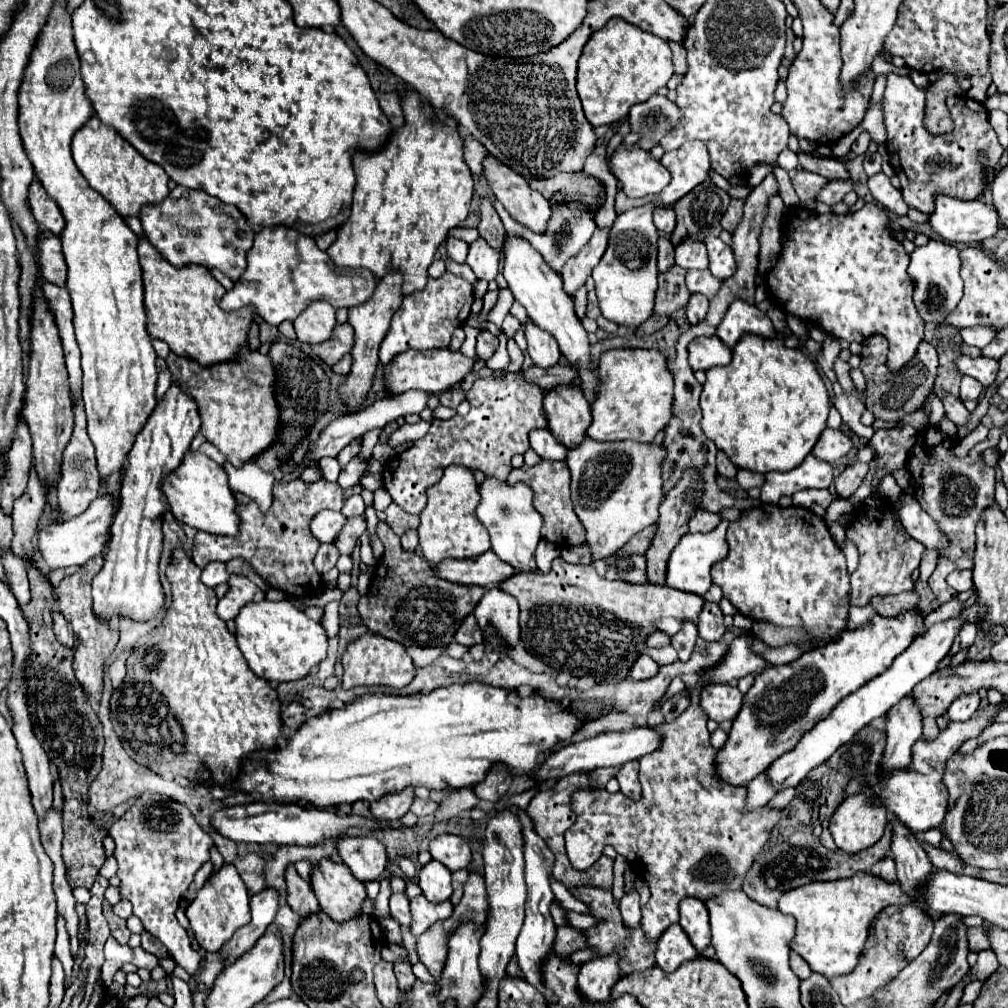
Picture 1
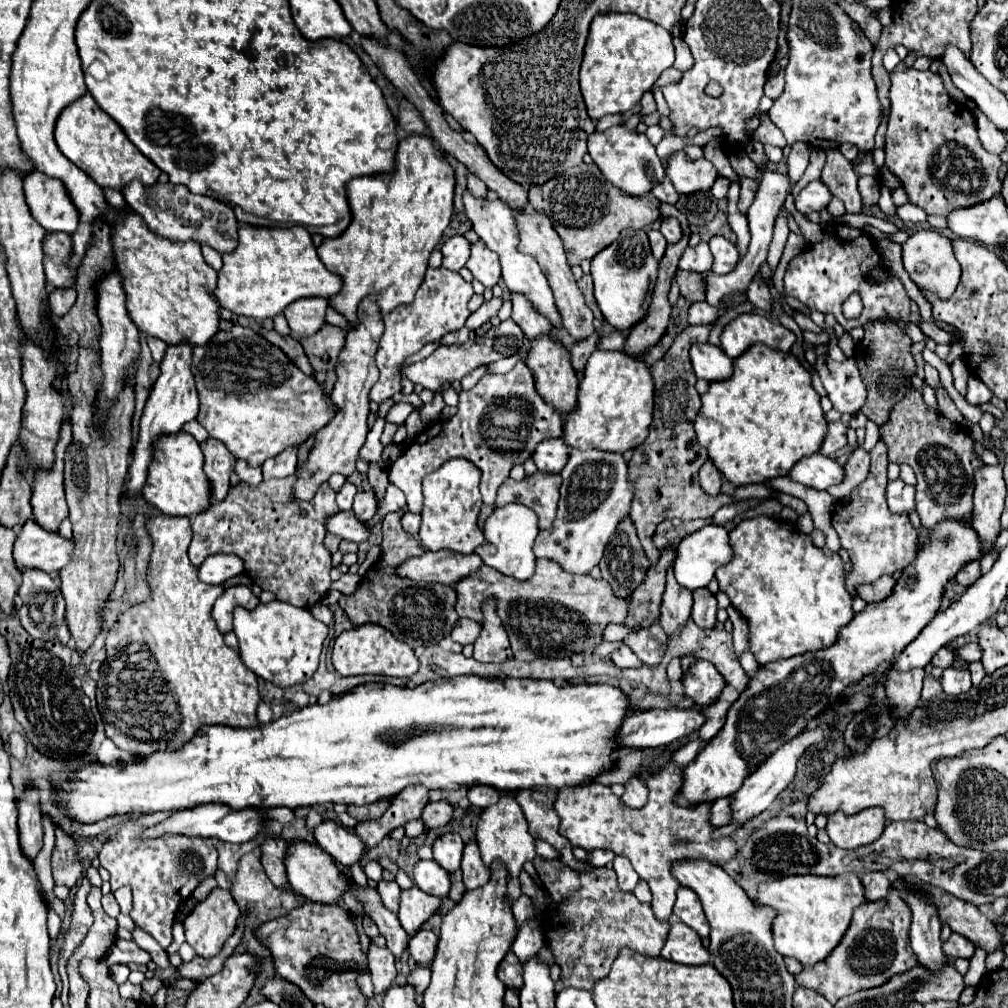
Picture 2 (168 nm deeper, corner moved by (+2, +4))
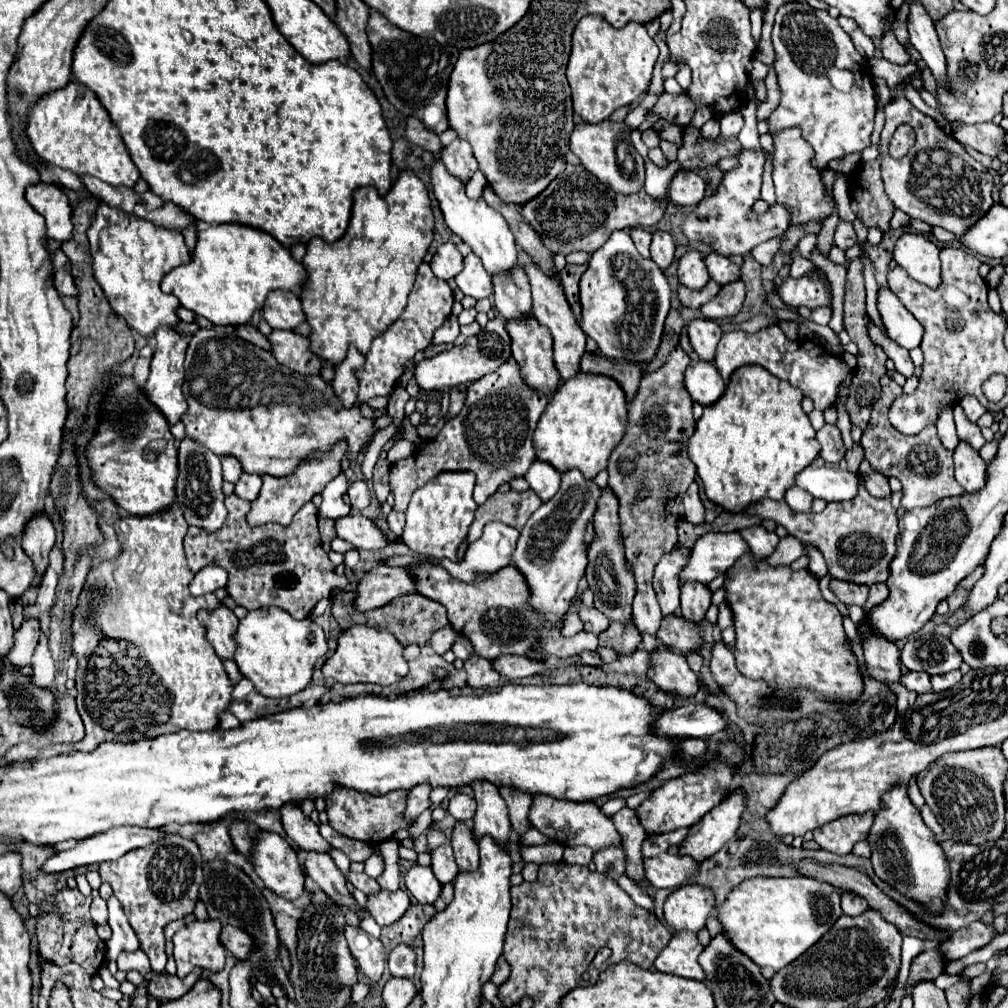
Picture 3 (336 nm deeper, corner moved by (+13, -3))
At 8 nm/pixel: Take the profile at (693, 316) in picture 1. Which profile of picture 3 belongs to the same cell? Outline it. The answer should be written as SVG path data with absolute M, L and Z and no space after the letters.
M693 318L685 324L691 346L695 348L695 352L703 358L703 360L713 360L715 356L715 348L717 342L723 336L723 330L717 322L713 320L705 320L705 318Z

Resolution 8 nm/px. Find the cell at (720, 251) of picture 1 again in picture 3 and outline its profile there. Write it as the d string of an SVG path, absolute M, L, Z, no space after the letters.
M709 254L705 256L705 264L707 264L707 270L709 270L709 276L719 282L719 284L729 284L733 280L737 280L741 274L739 274L739 266L733 264L729 258L725 256L719 256L719 254Z

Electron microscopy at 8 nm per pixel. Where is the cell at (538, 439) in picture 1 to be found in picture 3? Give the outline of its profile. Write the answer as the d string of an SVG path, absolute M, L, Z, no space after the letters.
M535 460L525 474L525 480L529 482L531 490L537 492L537 496L541 496L543 502L547 502L557 492L559 482L561 482L561 474L549 462Z

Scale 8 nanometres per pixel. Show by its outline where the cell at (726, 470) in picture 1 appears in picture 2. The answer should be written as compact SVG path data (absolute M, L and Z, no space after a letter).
M706 461L700 469L700 485L708 495L718 495L720 493L720 485L722 485L722 475L720 471L712 465L712 461Z

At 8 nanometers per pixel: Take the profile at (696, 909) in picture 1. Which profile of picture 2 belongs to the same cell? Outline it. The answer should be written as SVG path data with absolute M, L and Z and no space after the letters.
M680 887L678 889L678 899L674 903L674 915L682 923L692 927L700 937L708 937L710 925L708 925L708 921L704 917L702 903L696 897L696 893L692 893L692 889L688 889L688 887Z

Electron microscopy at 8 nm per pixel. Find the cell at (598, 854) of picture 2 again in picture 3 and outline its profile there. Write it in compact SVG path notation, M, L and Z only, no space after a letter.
M579 846L579 848L565 848L563 854L563 864L577 864L577 866L589 866L593 862L593 850Z

